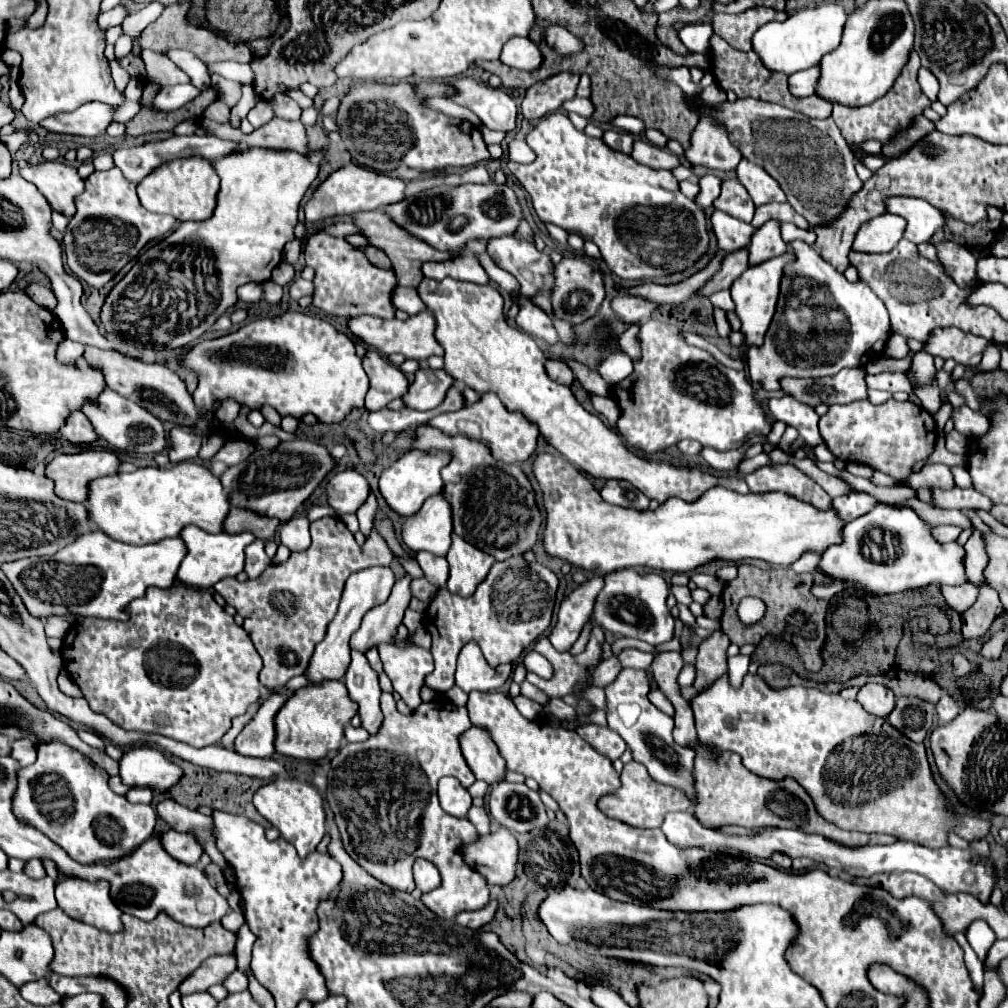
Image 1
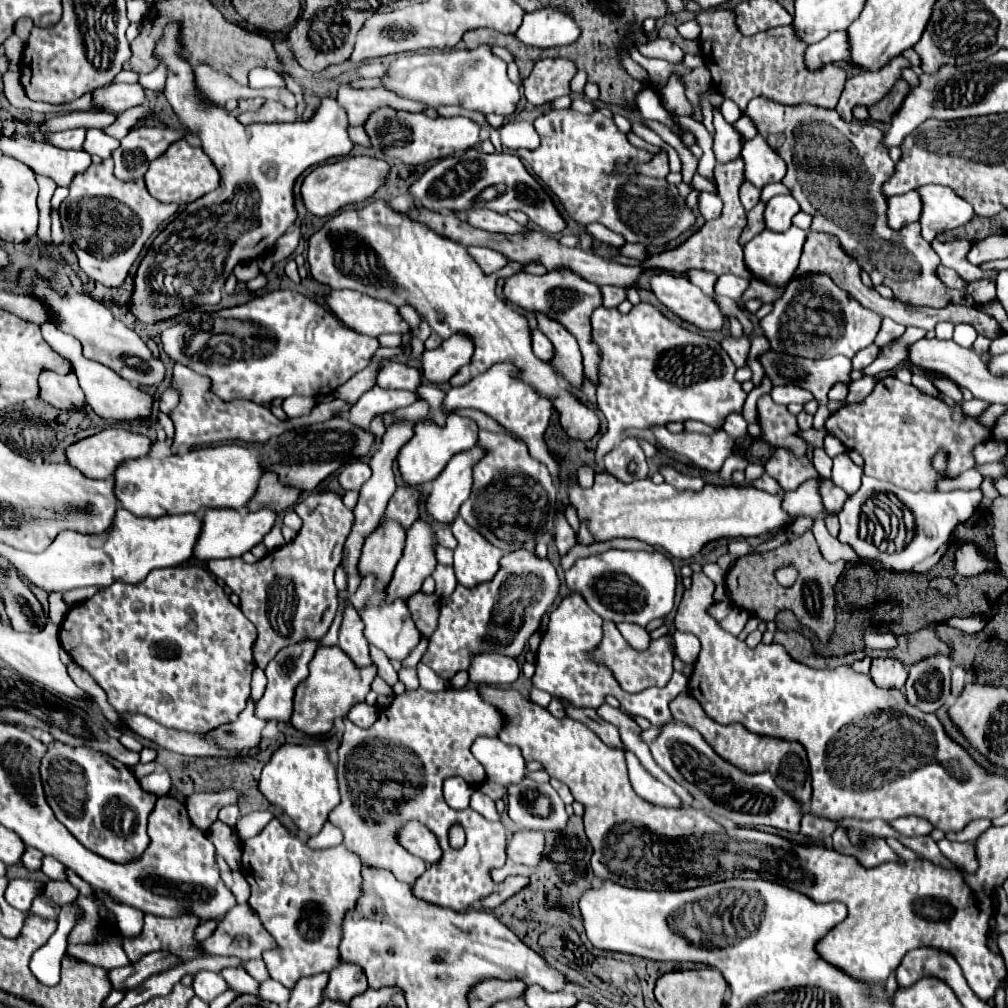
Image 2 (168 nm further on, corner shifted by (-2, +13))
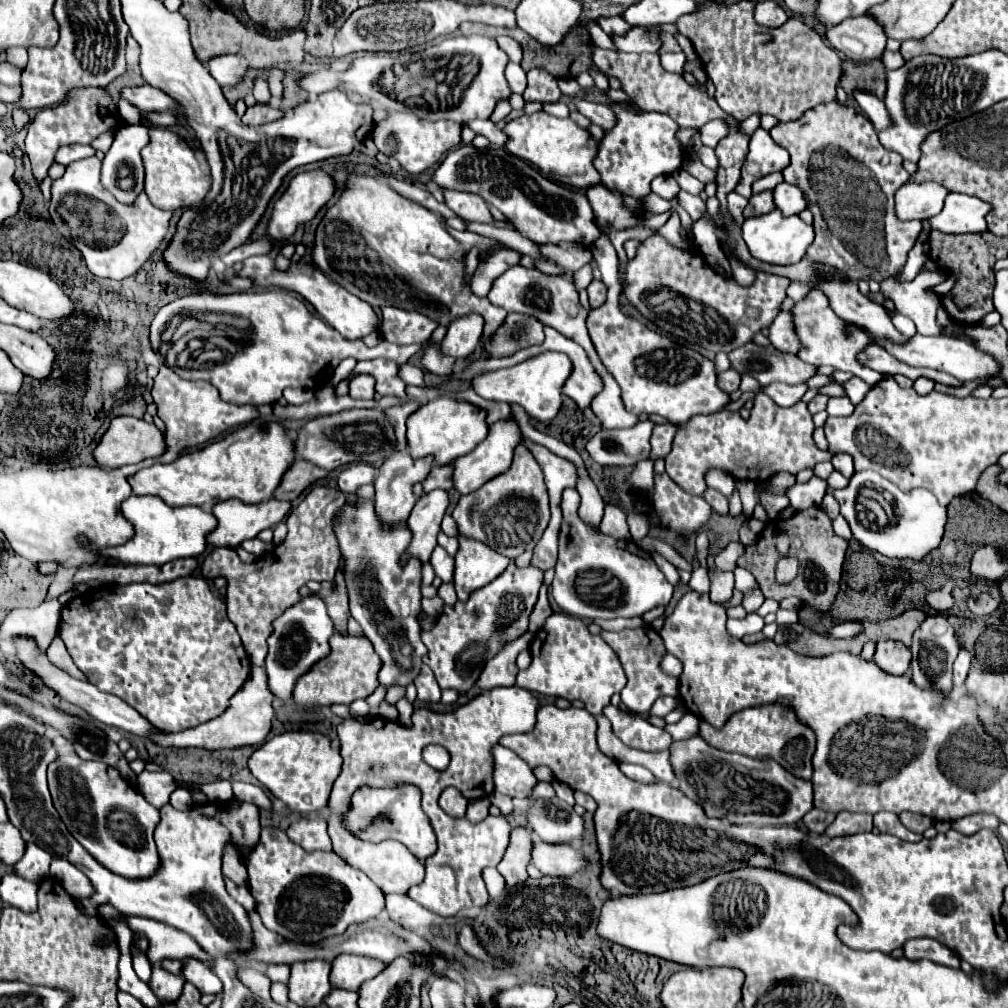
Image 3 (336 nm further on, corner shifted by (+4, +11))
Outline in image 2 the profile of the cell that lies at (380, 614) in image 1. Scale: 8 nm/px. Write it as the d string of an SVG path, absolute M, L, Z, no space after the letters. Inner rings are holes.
M417 518L407 530L403 556L389 582L389 594L393 594L393 598L409 598L421 590L423 580L431 576L437 566L435 546L437 536L431 522Z

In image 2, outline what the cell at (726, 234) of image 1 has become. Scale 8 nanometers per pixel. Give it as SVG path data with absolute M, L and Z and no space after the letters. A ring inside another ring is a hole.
M699 192L699 214L709 220L721 214L721 198L711 192Z

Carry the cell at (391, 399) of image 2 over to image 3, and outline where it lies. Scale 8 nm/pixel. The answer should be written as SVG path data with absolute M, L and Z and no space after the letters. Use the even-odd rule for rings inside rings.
M357 376L349 384L349 396L361 400L373 400L375 396L375 378L373 376Z

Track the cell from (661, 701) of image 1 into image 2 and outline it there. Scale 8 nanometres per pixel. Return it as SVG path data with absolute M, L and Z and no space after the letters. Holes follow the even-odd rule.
M605 622L603 624L603 640L601 640L601 646L597 648L597 662L605 662L605 666L609 666L619 682L619 686L629 692L629 694L635 694L635 692L643 692L651 686L665 686L669 680L671 680L671 674L673 674L673 642L671 642L671 634L665 634L661 636L659 640L651 640L649 642L649 648L645 650L635 650L629 642L625 642L625 638L621 636L621 632L615 628L613 622Z

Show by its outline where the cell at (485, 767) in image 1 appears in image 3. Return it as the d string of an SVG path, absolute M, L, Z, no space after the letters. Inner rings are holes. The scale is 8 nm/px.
M495 744L495 748L491 748L491 756L495 762L495 790L511 798L527 798L537 784L531 768L515 752L503 748L501 744Z

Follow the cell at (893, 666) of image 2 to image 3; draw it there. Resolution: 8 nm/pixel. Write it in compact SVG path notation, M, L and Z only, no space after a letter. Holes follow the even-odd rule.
M883 640L877 644L873 660L875 664L879 664L879 668L883 668L883 672L891 672L893 676L905 674L911 662L911 650L901 642Z

